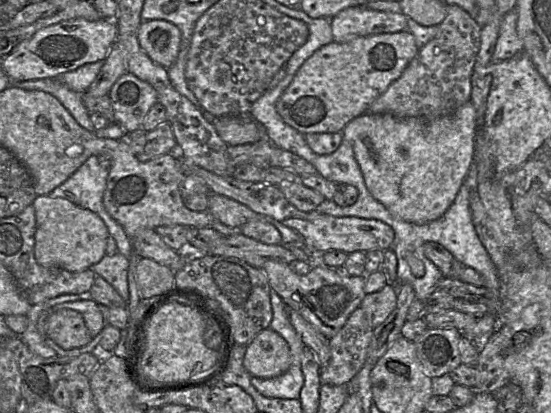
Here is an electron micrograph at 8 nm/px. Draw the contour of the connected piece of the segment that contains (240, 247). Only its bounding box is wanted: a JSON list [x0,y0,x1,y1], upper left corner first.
[207,233,296,268]

